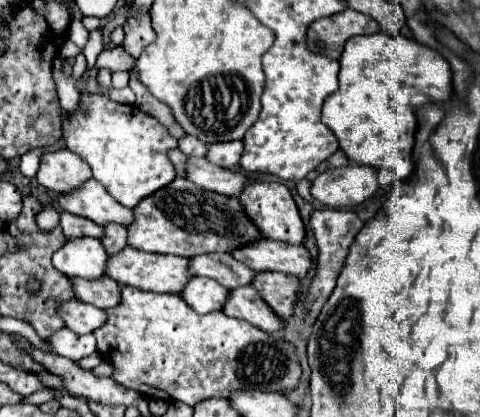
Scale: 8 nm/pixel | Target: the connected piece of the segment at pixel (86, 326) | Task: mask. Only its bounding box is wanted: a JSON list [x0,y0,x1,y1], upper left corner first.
[59,300,105,334]

